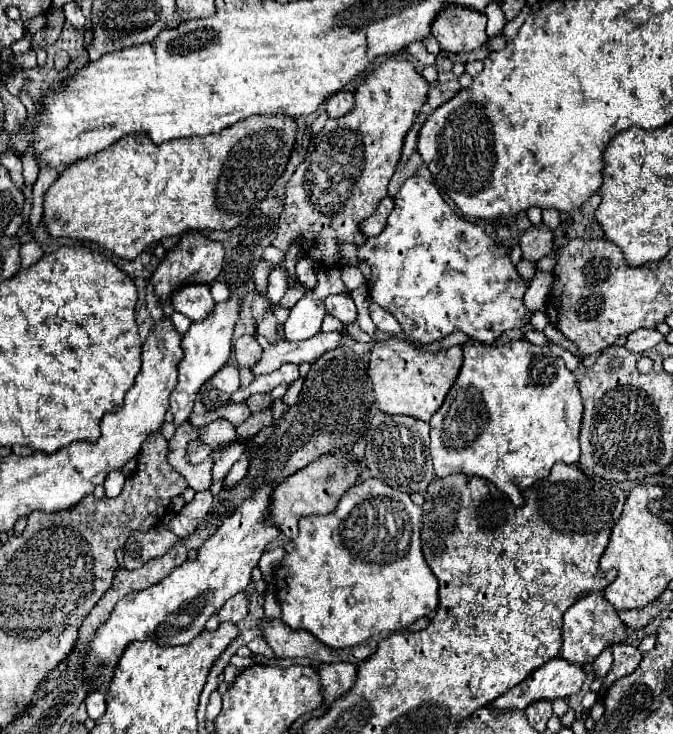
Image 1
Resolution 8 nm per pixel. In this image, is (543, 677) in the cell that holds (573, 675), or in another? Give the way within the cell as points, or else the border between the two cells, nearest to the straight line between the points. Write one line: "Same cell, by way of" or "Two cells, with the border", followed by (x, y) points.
Same cell, by way of (554, 667)

